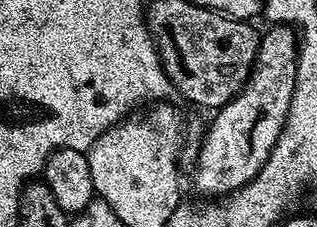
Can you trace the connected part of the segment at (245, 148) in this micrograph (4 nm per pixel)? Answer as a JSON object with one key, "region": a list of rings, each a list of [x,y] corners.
{"region":[[[274,24],[268,29],[264,36],[262,33],[258,37],[255,62],[251,65],[251,75],[247,77],[242,90],[225,107],[212,115],[215,117],[203,136],[203,145],[199,148],[199,169],[195,172],[195,188],[203,195],[200,197],[223,198],[245,186],[259,173],[261,166],[265,166],[277,138],[283,133],[297,78],[299,42],[296,33],[286,24]]]}

